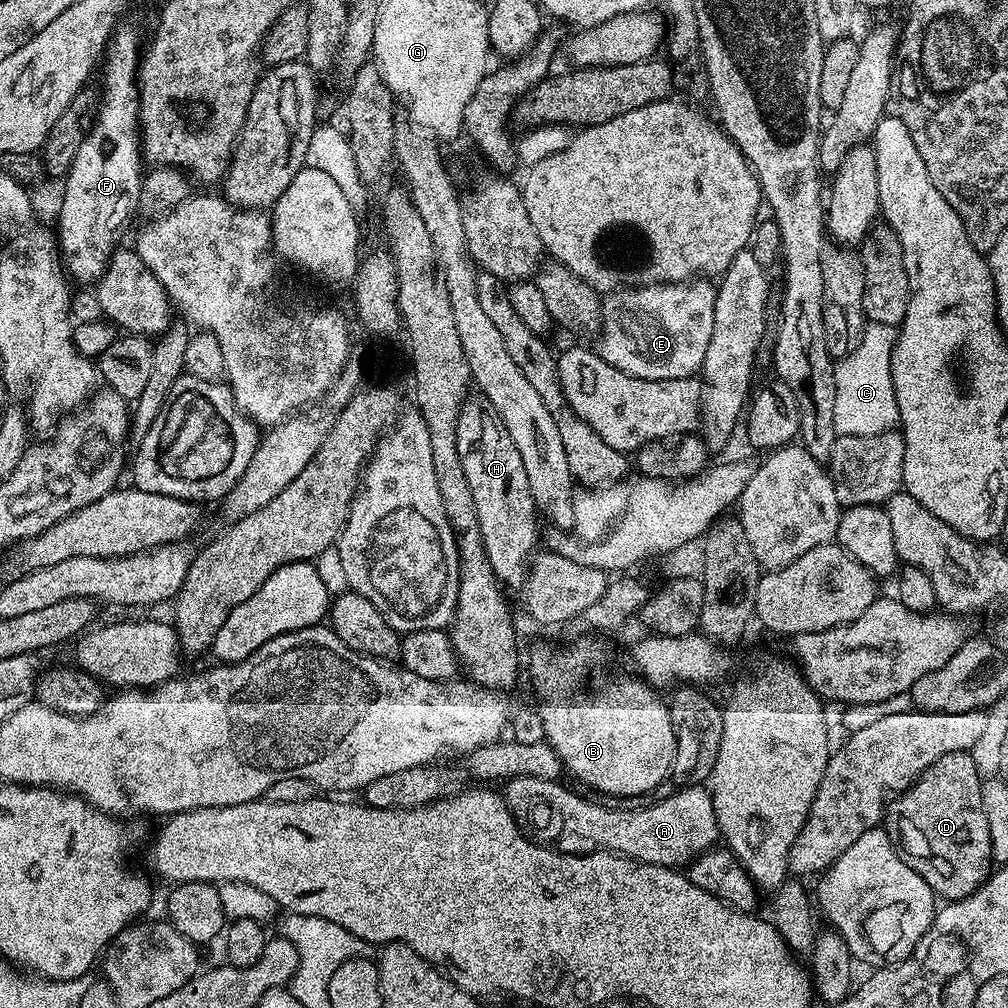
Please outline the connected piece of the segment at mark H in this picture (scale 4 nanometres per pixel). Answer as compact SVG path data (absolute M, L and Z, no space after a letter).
M469 395L460 408L458 458L462 458L462 471L466 473L466 482L470 482L470 494L474 494L474 510L478 510L478 530L482 530L486 558L490 558L490 566L501 585L509 584L513 590L519 589L537 551L538 509L530 494L530 481L522 467L518 446L510 442L510 434L506 434L498 410L490 406L485 396Z

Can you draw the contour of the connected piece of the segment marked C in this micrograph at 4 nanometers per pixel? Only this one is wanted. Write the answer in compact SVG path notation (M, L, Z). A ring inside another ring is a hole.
M869 323L858 346L835 361L834 430L837 436L877 436L891 432L900 419L892 385L892 348L897 329L891 324Z

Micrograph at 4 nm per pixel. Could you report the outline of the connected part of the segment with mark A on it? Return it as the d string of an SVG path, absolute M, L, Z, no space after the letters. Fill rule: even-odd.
M513 776L503 786L504 803L511 810L520 831L541 846L559 846L563 851L578 853L589 850L614 852L618 856L627 856L630 860L641 860L644 864L679 869L704 855L718 840L712 794L704 786L681 787L676 790L680 792L650 805L649 808L607 808L604 804L591 804L586 797L571 792L560 780Z

